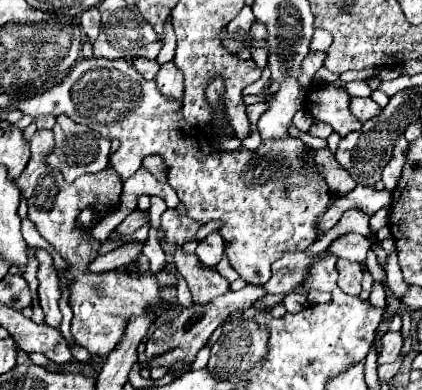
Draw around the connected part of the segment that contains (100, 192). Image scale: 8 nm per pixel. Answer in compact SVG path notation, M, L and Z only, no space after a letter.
M38 129L34 133L30 141L30 151L32 151L30 161L24 173L16 179L16 185L28 201L28 219L34 221L40 235L68 261L62 275L70 281L68 303L74 313L70 325L74 341L86 347L92 355L108 355L120 343L128 319L144 315L146 311L150 311L152 305L158 305L158 313L168 311L176 303L178 291L176 285L160 287L156 275L150 271L150 261L146 255L138 255L136 259L140 275L128 275L128 271L120 269L104 273L94 273L88 269L90 263L98 257L98 251L102 249L104 241L92 237L92 229L98 225L98 221L92 223L88 231L80 231L80 227L76 227L76 215L80 215L84 207L92 207L96 213L108 211L114 203L120 201L122 181L112 167L106 167L96 175L82 175L74 183L66 183L58 169L52 169L44 163L44 155L50 153L52 145L54 145L52 130Z

